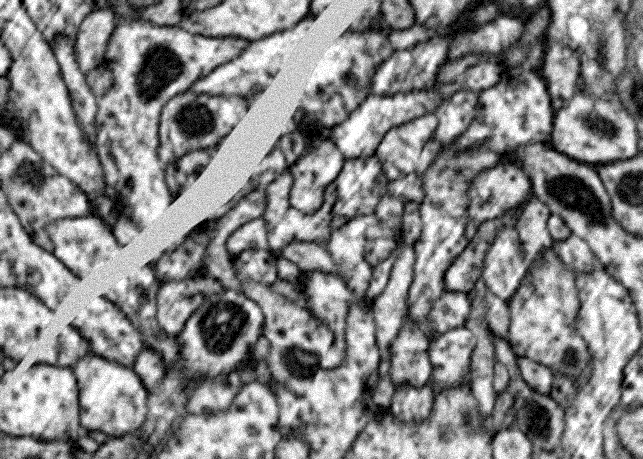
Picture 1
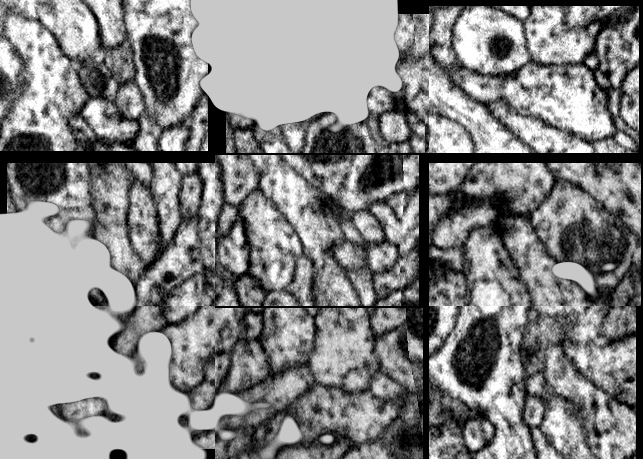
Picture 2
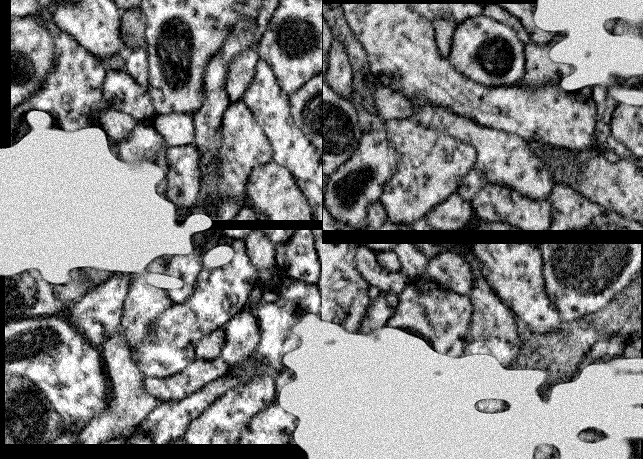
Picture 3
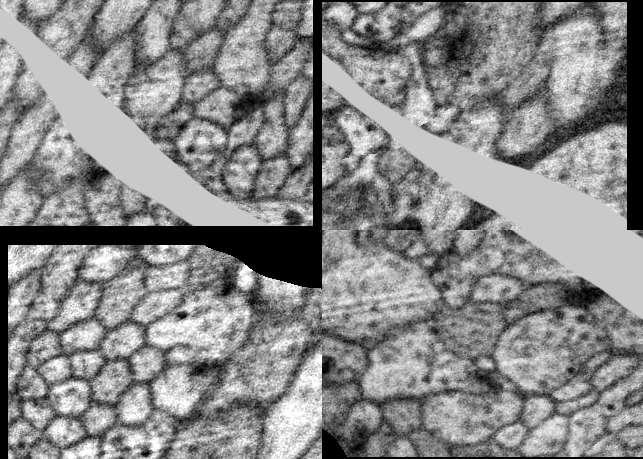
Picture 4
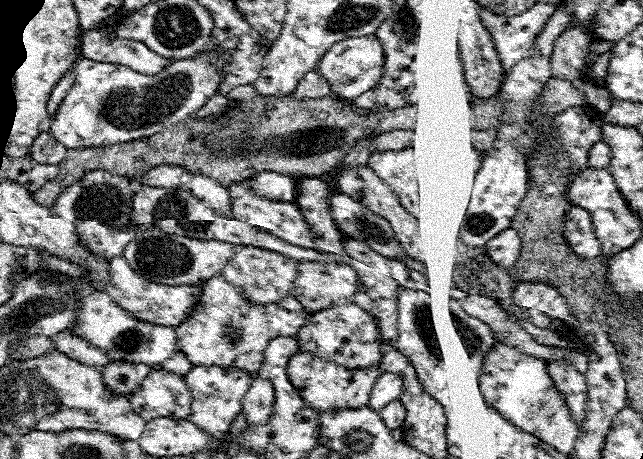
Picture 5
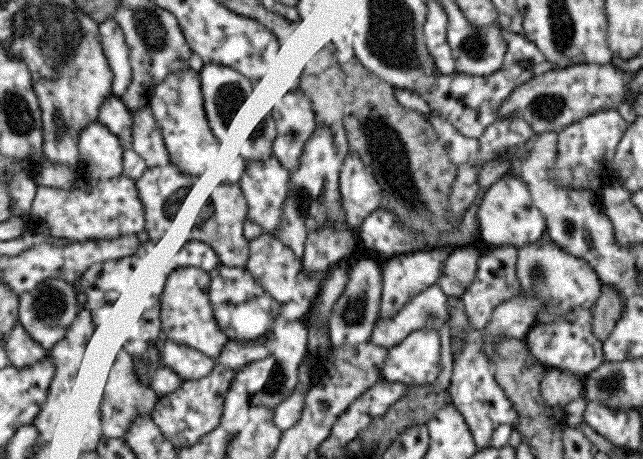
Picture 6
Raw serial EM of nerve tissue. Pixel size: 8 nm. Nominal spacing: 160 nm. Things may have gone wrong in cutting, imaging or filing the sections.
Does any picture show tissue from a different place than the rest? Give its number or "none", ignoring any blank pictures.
4

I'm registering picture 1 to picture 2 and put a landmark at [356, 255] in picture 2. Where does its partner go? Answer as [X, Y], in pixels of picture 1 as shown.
[280, 238]

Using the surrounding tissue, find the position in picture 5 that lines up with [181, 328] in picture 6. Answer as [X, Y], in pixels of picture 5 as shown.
[344, 399]

